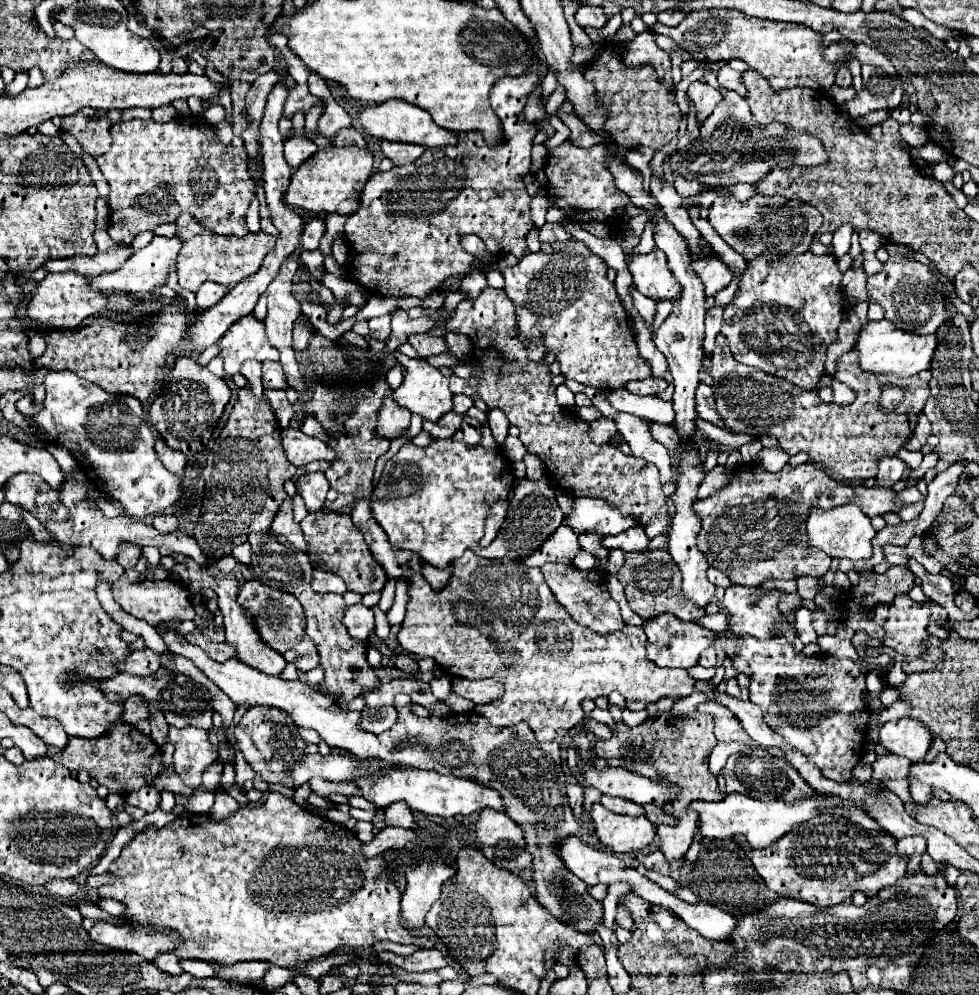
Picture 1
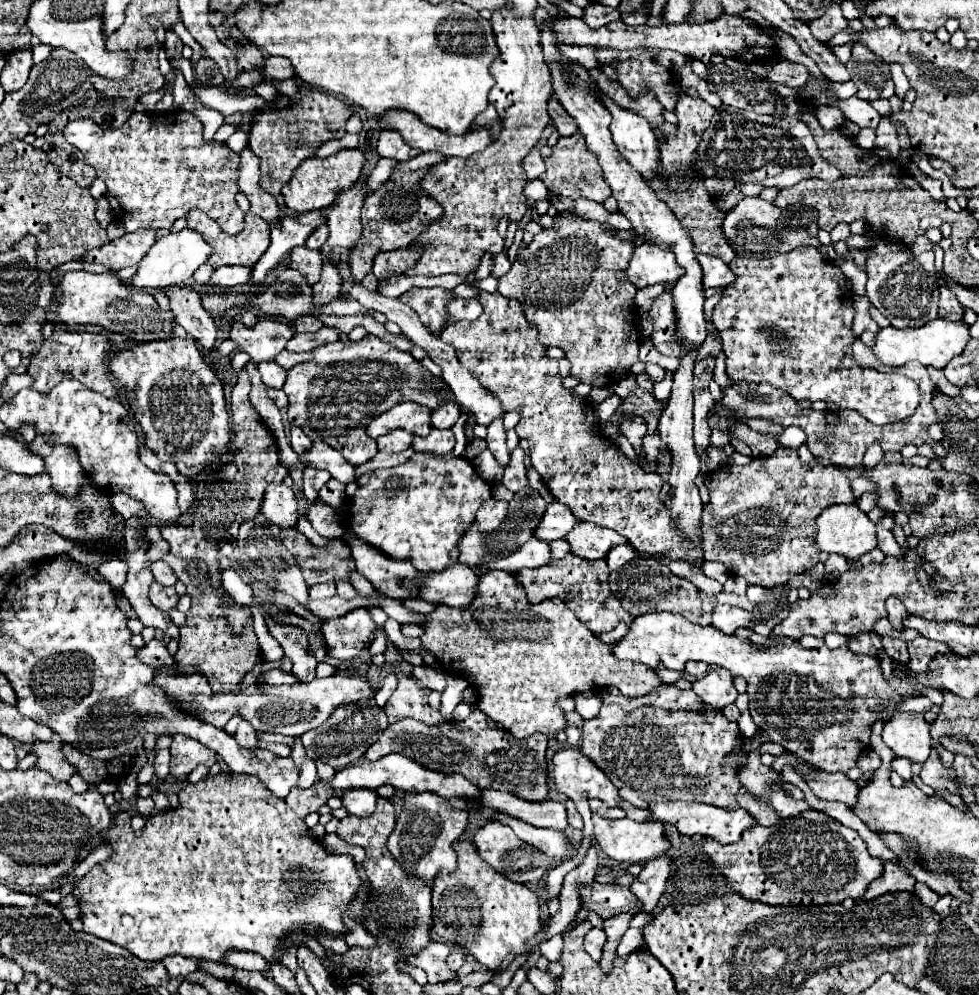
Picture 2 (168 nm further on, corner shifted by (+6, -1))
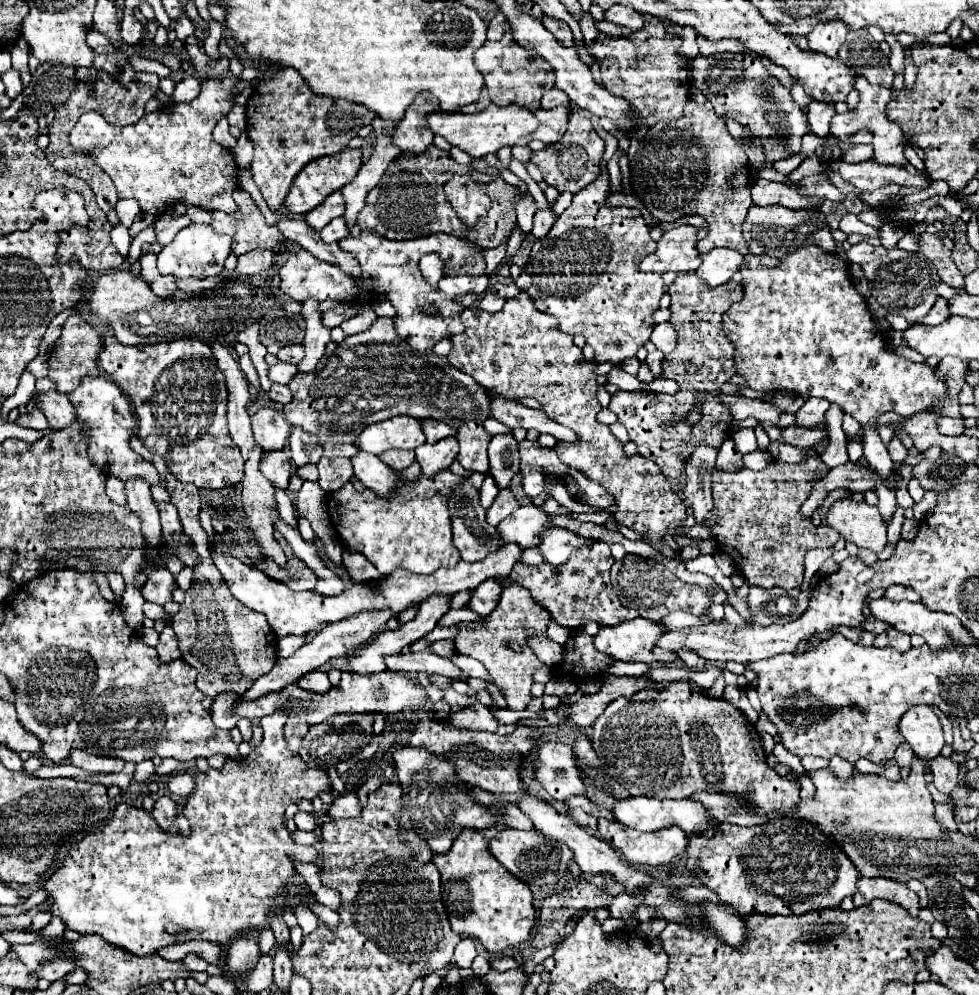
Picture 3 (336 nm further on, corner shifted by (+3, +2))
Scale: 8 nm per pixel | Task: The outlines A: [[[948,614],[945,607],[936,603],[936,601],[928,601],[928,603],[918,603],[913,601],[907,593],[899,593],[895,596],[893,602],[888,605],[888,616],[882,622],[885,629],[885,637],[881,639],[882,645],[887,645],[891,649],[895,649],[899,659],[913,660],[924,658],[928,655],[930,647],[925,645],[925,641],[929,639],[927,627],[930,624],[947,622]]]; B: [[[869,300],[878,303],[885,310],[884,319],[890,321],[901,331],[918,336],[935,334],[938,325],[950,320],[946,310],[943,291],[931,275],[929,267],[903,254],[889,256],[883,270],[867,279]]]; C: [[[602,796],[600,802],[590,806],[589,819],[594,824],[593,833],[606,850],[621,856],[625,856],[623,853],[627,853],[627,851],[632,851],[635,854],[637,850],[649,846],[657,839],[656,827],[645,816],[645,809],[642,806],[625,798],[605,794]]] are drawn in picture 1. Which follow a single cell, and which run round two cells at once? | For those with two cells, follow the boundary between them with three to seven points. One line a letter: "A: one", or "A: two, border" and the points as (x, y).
A: one
B: one
C: two, border (599, 802), (613, 812), (644, 815)

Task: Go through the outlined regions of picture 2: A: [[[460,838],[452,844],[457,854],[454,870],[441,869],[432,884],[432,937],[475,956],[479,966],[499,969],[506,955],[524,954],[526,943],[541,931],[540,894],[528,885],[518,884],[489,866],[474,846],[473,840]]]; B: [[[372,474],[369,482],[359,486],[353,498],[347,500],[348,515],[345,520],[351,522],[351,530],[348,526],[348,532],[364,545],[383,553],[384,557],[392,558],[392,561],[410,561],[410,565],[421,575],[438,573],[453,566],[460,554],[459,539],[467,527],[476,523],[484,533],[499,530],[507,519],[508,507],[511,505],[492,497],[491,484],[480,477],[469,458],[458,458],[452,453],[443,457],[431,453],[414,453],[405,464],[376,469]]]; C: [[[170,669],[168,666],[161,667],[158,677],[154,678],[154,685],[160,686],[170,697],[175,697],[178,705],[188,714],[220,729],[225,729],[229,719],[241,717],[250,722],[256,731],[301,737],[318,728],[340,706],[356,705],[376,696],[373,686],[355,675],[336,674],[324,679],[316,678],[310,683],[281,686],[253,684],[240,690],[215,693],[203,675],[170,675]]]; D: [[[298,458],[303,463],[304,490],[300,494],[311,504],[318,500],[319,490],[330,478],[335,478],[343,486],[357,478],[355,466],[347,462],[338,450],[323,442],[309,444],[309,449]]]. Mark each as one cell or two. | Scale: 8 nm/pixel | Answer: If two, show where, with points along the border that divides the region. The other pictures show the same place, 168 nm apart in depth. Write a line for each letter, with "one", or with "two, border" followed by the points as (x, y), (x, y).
A: one
B: two, border (491, 497), (475, 513), (475, 522)
C: one
D: two, border (303, 466), (324, 469), (331, 477)

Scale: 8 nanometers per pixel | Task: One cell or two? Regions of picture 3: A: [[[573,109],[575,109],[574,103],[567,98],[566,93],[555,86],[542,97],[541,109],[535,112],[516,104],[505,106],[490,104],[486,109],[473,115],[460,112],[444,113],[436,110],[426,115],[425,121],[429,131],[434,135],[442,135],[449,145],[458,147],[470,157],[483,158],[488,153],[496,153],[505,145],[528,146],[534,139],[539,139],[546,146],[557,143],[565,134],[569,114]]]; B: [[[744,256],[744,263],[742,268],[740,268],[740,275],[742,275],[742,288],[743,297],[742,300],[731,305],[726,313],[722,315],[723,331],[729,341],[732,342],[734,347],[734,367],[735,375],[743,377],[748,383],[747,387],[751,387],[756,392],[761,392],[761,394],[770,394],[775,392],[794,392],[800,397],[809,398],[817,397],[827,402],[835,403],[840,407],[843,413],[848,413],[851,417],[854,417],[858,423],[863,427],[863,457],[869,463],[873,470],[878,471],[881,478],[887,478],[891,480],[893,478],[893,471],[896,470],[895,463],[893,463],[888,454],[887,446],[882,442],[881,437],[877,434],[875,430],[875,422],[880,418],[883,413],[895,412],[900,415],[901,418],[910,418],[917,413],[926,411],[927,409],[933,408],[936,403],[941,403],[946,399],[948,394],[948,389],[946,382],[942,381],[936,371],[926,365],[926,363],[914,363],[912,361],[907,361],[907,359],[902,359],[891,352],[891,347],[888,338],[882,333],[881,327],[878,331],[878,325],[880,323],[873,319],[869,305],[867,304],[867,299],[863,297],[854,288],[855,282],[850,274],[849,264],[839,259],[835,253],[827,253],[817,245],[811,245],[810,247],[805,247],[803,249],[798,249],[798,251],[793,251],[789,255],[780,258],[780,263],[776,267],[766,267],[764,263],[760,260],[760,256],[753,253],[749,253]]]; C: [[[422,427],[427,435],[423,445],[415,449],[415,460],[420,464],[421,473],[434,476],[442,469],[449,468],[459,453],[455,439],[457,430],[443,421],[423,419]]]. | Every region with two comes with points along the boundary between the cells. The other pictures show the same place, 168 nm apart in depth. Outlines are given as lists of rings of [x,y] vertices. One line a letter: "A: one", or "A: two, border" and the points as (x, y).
A: two, border (541, 109), (563, 106), (569, 113)
B: one
C: two, border (454, 436), (448, 435), (434, 442), (427, 443)

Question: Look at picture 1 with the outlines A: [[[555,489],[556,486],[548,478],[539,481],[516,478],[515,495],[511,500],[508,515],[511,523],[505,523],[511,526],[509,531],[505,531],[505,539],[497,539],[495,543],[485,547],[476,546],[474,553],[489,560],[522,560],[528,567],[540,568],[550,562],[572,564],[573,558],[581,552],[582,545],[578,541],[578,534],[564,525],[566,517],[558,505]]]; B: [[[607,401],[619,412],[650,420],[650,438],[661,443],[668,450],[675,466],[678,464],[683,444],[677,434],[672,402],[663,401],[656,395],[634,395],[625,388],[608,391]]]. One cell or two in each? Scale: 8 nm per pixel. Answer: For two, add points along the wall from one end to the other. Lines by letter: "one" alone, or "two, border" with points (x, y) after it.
A: two, border (563, 524), (534, 552), (522, 560)
B: two, border (650, 422), (656, 420), (675, 429)

